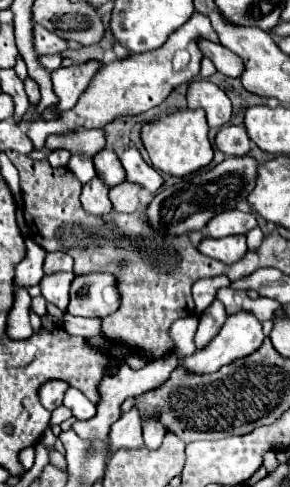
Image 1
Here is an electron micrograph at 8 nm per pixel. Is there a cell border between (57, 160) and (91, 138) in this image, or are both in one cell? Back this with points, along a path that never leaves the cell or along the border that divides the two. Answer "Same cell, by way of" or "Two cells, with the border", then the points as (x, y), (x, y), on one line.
Two cells, with the border (46, 152), (56, 151), (56, 149), (67, 149), (68, 151), (70, 151), (70, 153), (72, 153), (73, 156)

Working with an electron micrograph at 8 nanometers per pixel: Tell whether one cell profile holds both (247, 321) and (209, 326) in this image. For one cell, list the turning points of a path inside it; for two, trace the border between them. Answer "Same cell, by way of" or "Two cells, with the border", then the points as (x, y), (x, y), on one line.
Two cells, with the border (197, 350), (205, 349), (206, 345), (209, 345), (210, 341), (213, 341), (214, 337), (218, 336), (226, 322), (227, 314)

